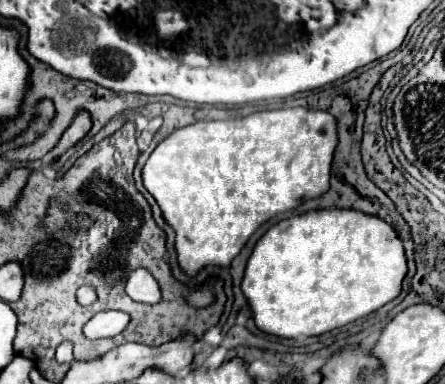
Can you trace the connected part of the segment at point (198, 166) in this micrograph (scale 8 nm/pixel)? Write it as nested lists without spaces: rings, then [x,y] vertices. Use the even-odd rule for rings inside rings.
[[[306,108],[264,110],[238,120],[194,122],[164,138],[142,168],[142,184],[154,196],[164,220],[176,234],[174,248],[180,270],[194,278],[206,266],[228,268],[264,222],[326,194],[336,144],[336,118],[328,112]]]

